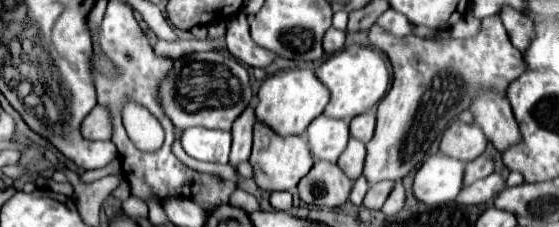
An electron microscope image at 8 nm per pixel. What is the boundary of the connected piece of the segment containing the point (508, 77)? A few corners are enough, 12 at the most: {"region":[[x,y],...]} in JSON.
{"region":[[500,16],[466,40],[370,44],[394,70],[366,144],[370,184],[400,180],[478,88],[524,70]]}

